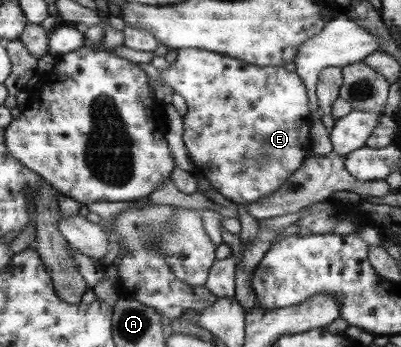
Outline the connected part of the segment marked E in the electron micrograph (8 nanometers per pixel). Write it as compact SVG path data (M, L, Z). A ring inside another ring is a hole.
M182 48L177 51L178 56L168 69L156 69L152 63L144 63L139 67L143 68L144 72L147 72L148 76L152 77L152 80L164 81L168 86L171 86L174 89L174 93L178 93L182 98L184 98L188 108L186 114L183 116L183 144L186 147L186 152L188 153L190 160L197 166L196 172L208 180L208 182L210 182L222 197L237 204L236 210L238 210L240 214L240 220L242 220L243 225L239 234L240 239L244 245L248 245L248 247L250 247L250 243L258 237L260 224L258 220L246 213L246 209L244 209L243 204L256 202L266 194L276 192L287 181L287 178L290 178L290 176L292 176L292 174L302 166L302 162L304 162L304 158L308 156L308 152L313 150L311 140L311 99L309 92L307 91L307 86L302 84L303 79L299 74L296 74L296 71L286 72L284 67L254 66L254 64L248 64L243 60L238 60L236 57L230 57L223 53L210 52L208 50L200 50L197 48Z

